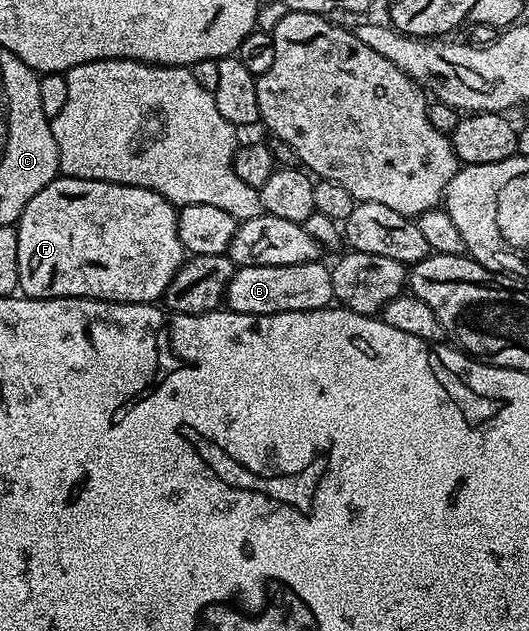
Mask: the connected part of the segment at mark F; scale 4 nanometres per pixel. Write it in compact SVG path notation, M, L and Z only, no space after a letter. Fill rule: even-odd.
M57 175L22 211L16 222L18 239L18 289L25 297L92 297L95 301L156 303L170 279L184 264L186 250L178 239L178 209L146 187L119 185Z

